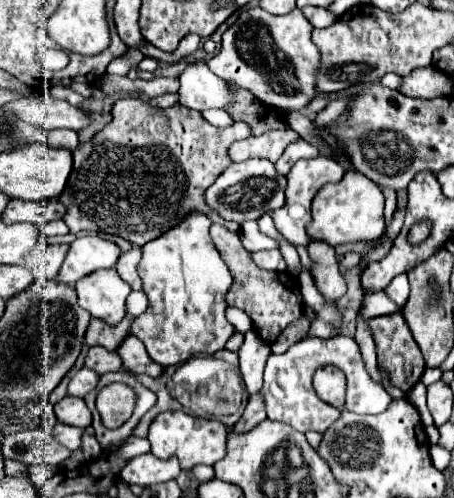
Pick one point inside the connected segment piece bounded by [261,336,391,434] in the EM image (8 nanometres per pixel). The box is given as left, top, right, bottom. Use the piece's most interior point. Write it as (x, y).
(288, 393)

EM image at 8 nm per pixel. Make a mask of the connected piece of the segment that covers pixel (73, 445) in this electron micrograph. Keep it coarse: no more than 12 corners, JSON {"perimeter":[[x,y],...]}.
{"perimeter":[[57,424],[51,430],[61,446],[77,450],[81,446],[81,428]]}

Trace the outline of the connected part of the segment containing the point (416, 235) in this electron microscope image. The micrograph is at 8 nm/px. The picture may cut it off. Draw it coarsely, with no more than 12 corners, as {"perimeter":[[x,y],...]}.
{"perimeter":[[421,220],[409,230],[409,244],[423,242],[431,232],[431,222]]}

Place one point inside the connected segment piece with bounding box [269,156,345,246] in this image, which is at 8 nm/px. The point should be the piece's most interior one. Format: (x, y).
(306, 177)

